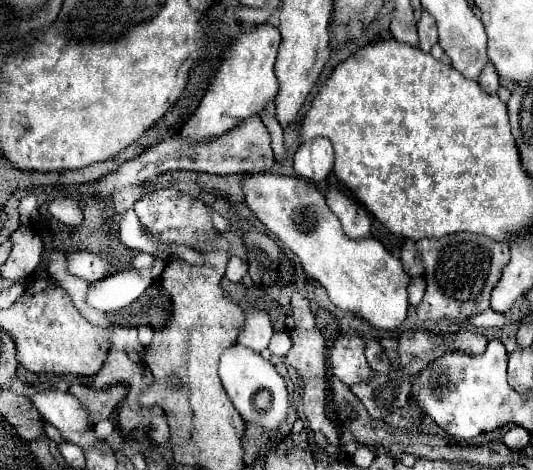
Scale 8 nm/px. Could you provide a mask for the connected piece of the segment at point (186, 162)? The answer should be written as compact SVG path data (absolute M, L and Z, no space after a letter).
M256 115L256 117L242 121L236 129L230 129L228 133L224 133L222 137L218 137L214 141L182 145L180 137L170 137L170 139L146 149L142 155L134 157L132 161L126 161L124 165L120 165L118 171L94 181L88 193L98 195L98 197L108 197L118 187L140 185L154 175L160 175L166 171L178 171L178 169L204 171L204 173L214 173L214 175L232 175L232 173L264 173L264 171L270 171L272 165L274 165L274 155L272 155L272 147L270 147L270 133L264 127L262 119Z

